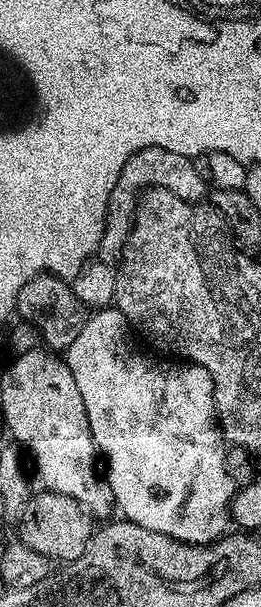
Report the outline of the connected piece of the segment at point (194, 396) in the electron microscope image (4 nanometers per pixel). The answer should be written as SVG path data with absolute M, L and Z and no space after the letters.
M114 307L97 309L84 320L81 331L77 331L77 339L73 339L73 343L69 343L65 351L69 371L73 371L73 379L77 379L77 391L81 391L81 399L85 399L85 411L89 415L89 427L95 440L96 450L101 454L102 460L103 457L107 460L105 480L115 496L115 509L123 512L120 514L126 520L137 523L137 527L149 527L149 531L157 531L173 541L183 541L187 545L210 545L228 532L231 498L234 497L237 488L225 471L228 446L223 440L223 432L219 430L219 422L215 416L215 384L209 371L205 371L205 367L193 365L190 361L160 359L158 356L146 357L141 350L131 346L127 333L129 334L129 326L120 309Z

